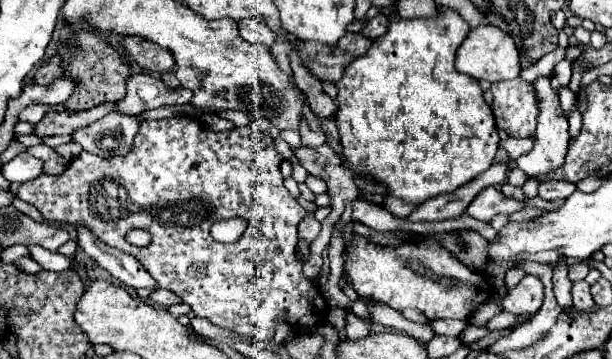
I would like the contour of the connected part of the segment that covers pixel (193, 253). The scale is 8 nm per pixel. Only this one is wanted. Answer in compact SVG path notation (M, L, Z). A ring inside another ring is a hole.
M188 115L142 121L128 155L102 159L82 151L64 173L42 173L32 181L22 183L16 195L34 205L44 219L72 227L86 227L102 243L130 253L156 279L158 287L176 293L198 317L206 317L214 325L242 337L268 343L274 339L278 323L286 323L290 329L312 329L328 315L328 303L318 285L302 273L304 263L294 255L298 245L298 223L306 211L284 187L284 179L280 175L282 157L274 149L274 139L250 127L234 127L230 131L216 133L200 125L200 119L192 119ZM174 183L186 185L184 197L178 191L168 191ZM232 217L246 221L248 227L244 235L232 245L216 243L210 237L212 223ZM132 229L148 231L152 235L150 243L146 247L130 245L126 241L126 233Z

